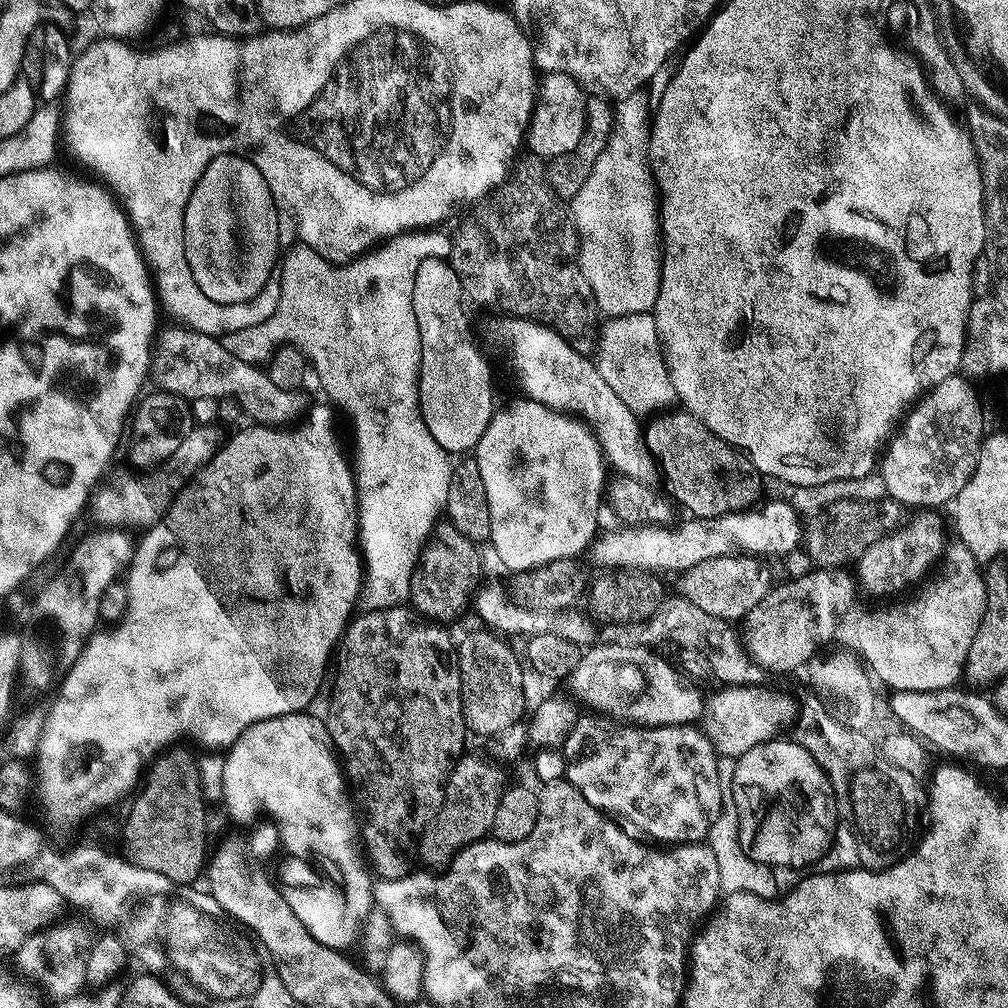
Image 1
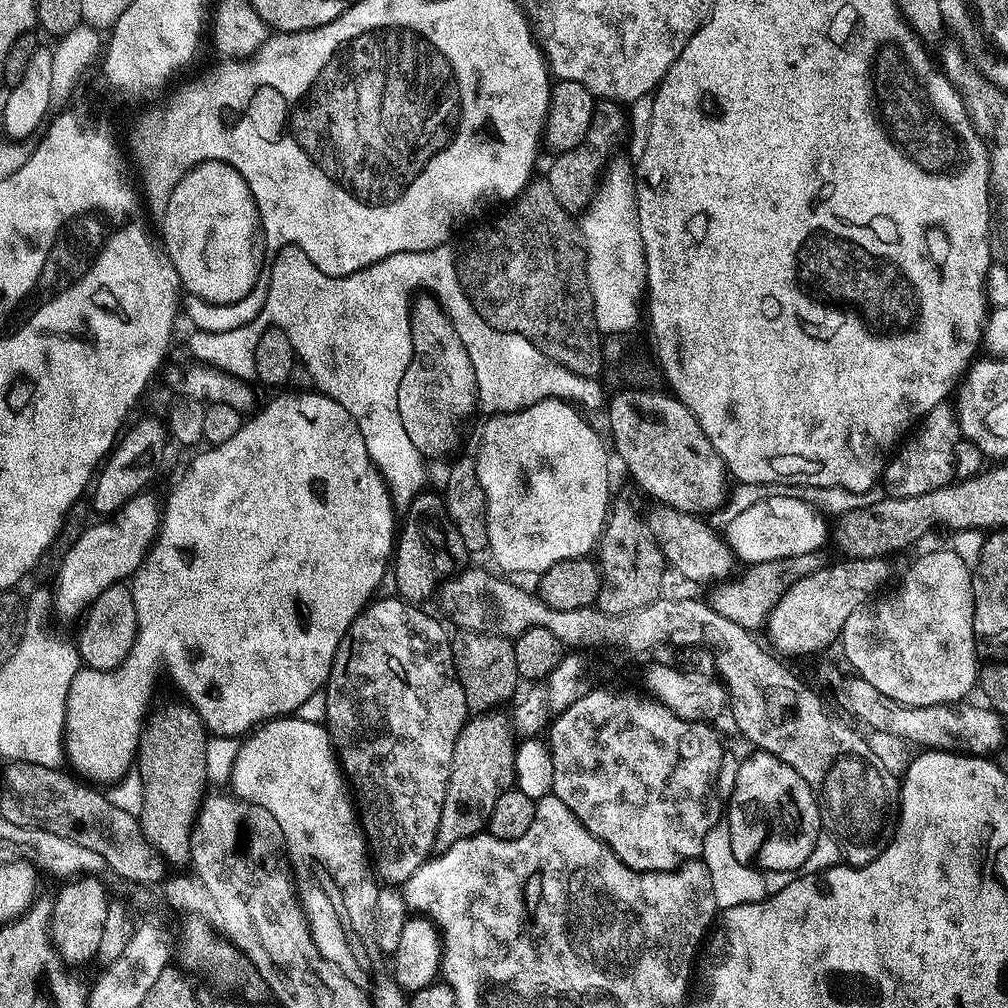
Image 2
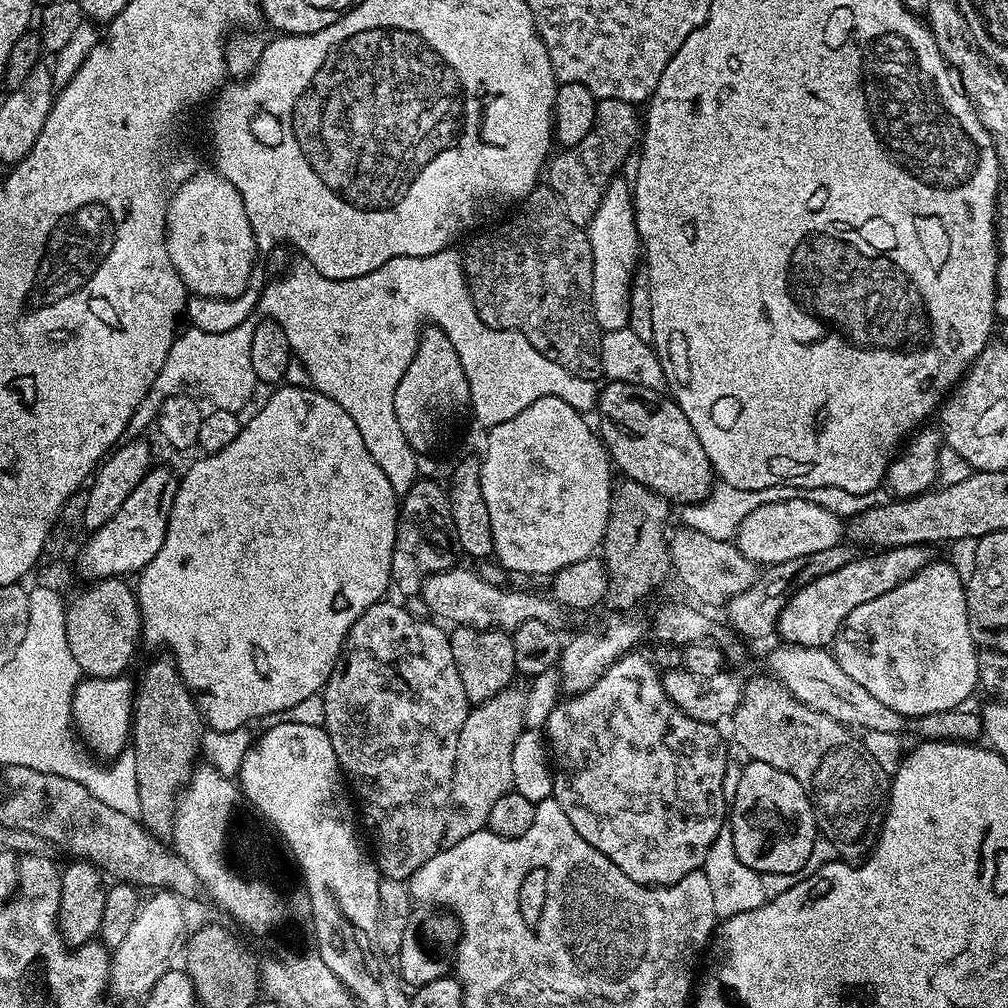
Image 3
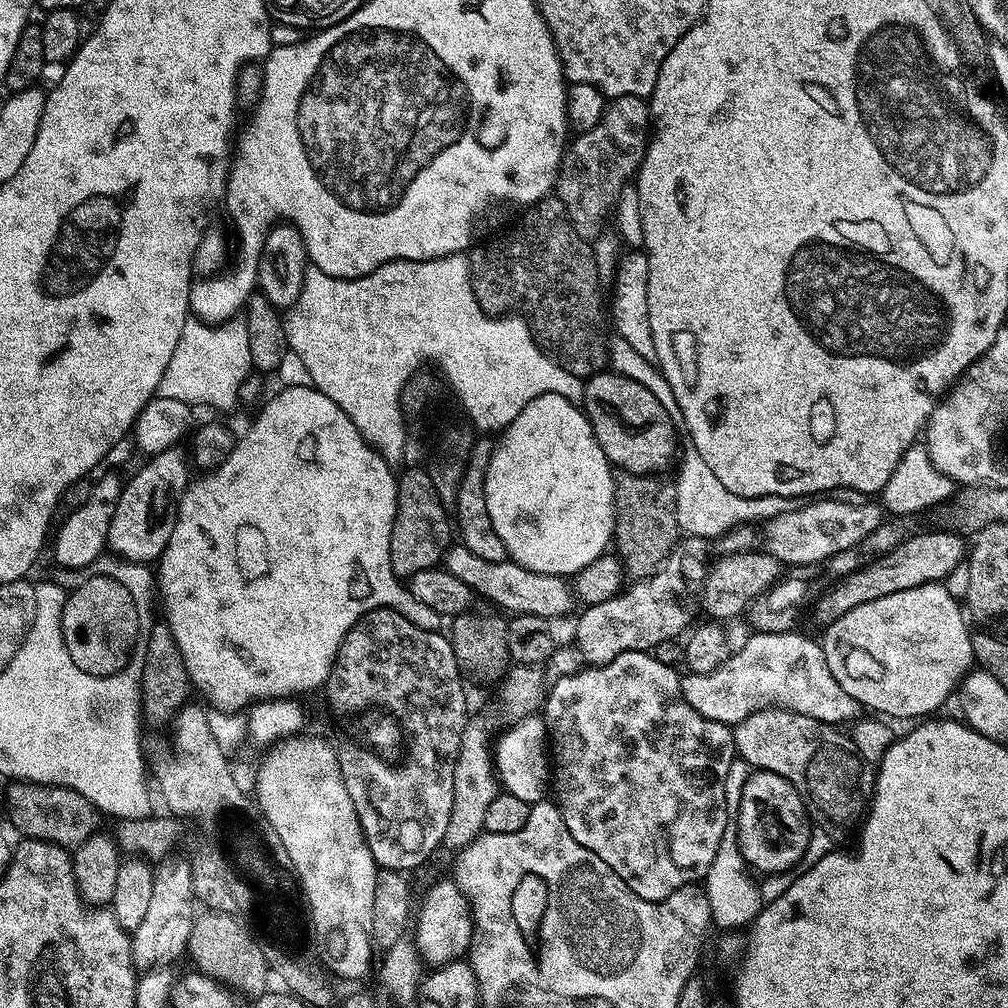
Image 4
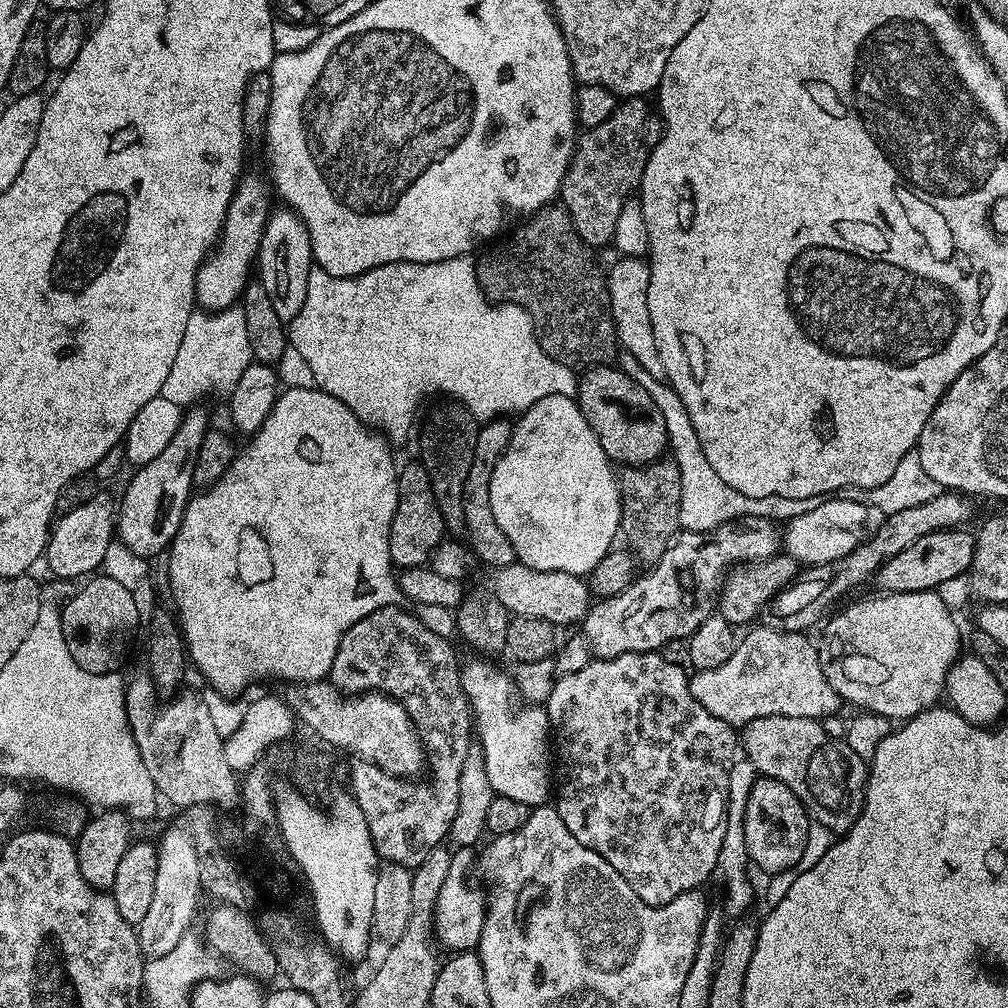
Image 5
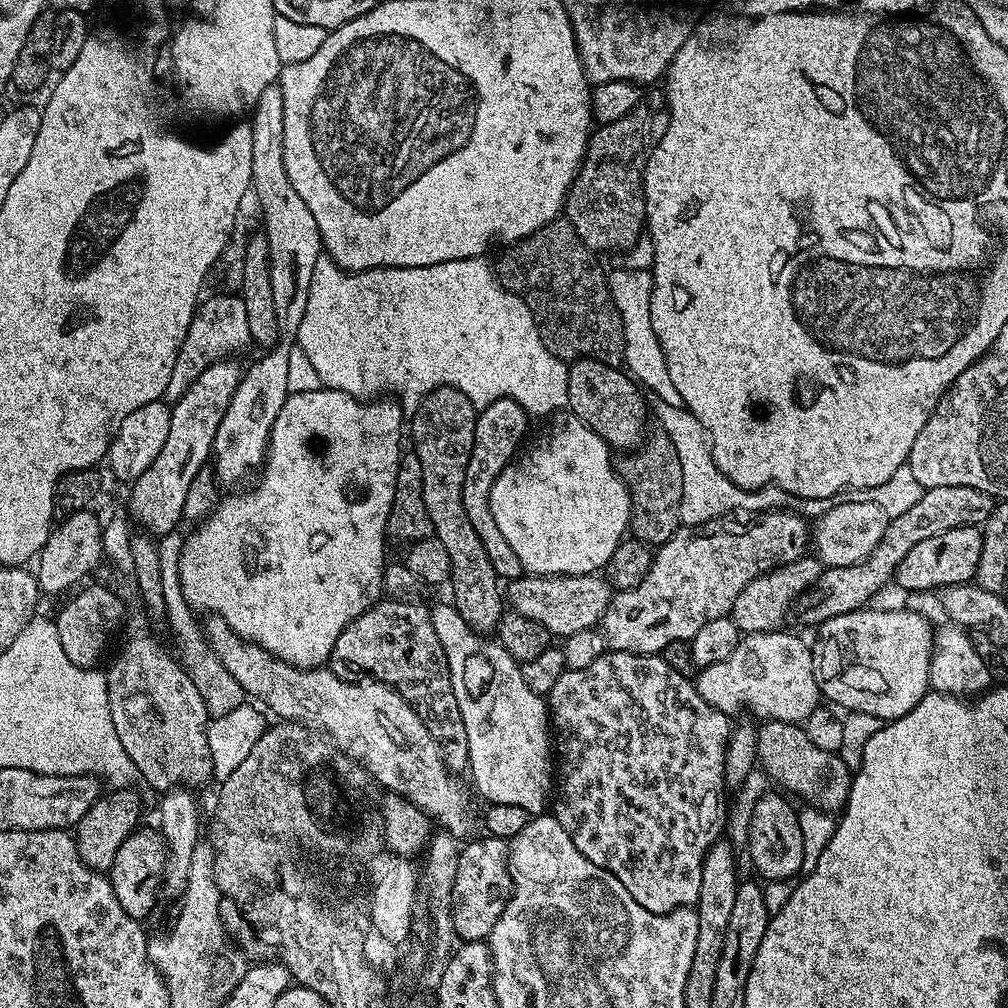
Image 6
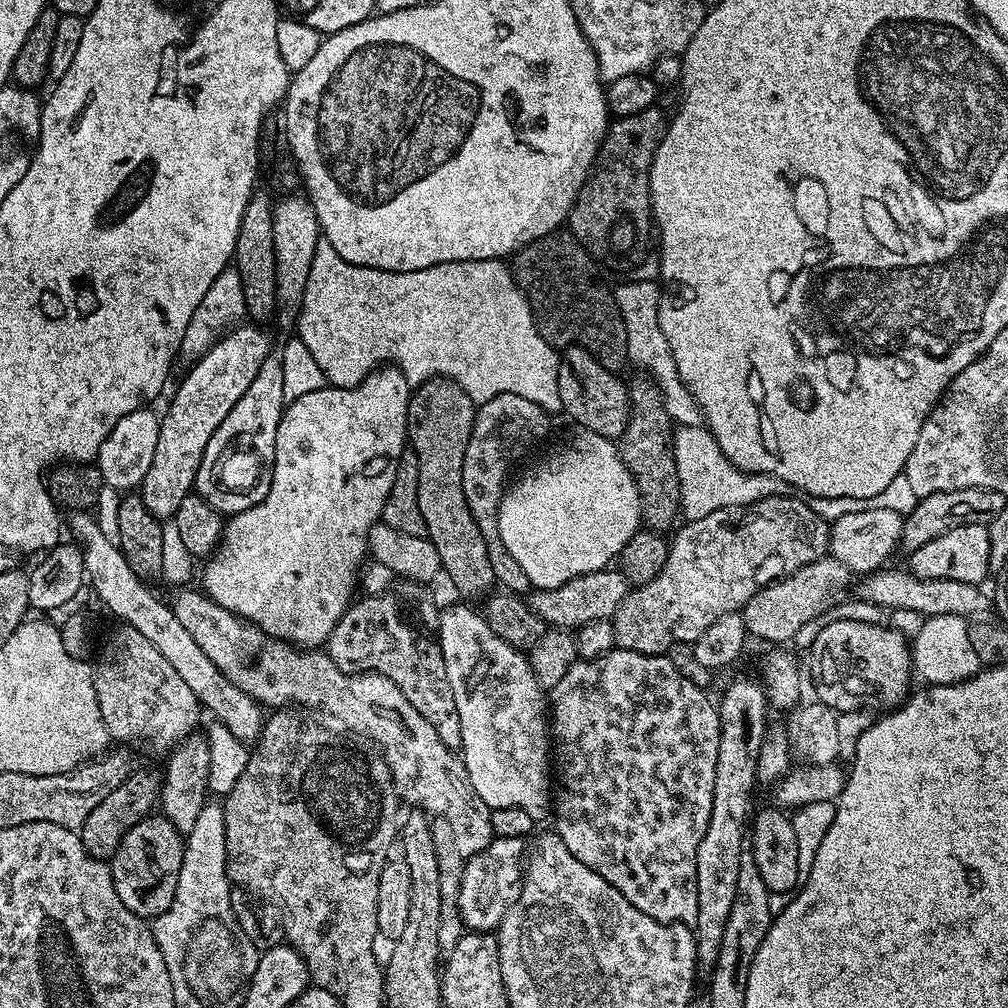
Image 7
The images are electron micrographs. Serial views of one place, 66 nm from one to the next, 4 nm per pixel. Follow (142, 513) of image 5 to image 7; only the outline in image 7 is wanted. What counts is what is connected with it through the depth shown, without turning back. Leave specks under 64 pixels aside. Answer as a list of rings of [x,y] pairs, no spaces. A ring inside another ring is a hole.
[[[239,328],[221,335],[207,349],[209,352],[185,374],[168,409],[162,412],[157,450],[142,483],[143,502],[158,518],[171,517],[184,496],[193,491],[195,474],[210,436],[249,389],[250,382],[257,377],[259,367],[268,356],[269,338],[267,340],[256,328]]]

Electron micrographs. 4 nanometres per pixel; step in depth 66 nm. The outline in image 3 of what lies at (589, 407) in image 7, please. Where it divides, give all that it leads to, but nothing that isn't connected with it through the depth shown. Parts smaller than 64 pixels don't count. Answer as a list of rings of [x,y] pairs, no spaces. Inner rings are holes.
[[[613,380],[605,383],[603,387],[599,389],[598,413],[599,412],[600,428],[598,427],[598,435],[604,447],[610,450],[611,463],[615,465],[619,471],[621,468],[621,470],[624,471],[623,475],[627,477],[627,479],[633,480],[634,482],[642,482],[642,486],[654,490],[657,494],[663,496],[665,500],[669,502],[675,502],[675,500],[677,500],[677,505],[680,506],[686,504],[698,504],[712,494],[712,489],[714,487],[714,469],[712,463],[706,454],[706,450],[702,446],[702,442],[698,438],[698,434],[694,432],[694,426],[690,424],[686,418],[686,414],[682,414],[682,410],[676,405],[675,400],[669,398],[667,395],[650,390],[649,388],[643,388],[641,384],[627,384],[621,380]]]

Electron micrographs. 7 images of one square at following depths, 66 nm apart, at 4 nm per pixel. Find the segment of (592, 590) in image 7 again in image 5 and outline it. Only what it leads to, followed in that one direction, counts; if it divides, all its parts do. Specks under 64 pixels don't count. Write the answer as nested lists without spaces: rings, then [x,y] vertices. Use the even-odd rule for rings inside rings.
[[[517,562],[495,569],[491,575],[490,590],[512,616],[542,618],[557,626],[579,625],[594,600],[587,579],[569,572],[534,570],[530,566]]]

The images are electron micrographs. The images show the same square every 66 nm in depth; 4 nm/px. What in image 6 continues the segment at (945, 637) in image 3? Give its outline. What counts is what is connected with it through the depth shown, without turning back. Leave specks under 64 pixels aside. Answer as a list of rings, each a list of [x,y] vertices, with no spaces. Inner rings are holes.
[[[876,606],[856,608],[853,612],[824,620],[812,648],[812,665],[820,695],[825,701],[833,700],[828,702],[837,709],[874,714],[881,722],[887,722],[910,714],[910,710],[914,710],[914,706],[918,706],[918,702],[922,702],[922,698],[930,691],[928,675],[934,628],[928,625],[926,617],[916,612],[907,612],[904,608],[872,607]]]

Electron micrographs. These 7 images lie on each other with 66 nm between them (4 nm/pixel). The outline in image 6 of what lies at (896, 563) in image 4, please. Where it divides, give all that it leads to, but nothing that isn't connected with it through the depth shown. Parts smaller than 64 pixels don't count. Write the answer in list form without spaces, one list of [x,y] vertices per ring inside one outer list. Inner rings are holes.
[[[962,526],[946,530],[946,534],[937,534],[935,538],[926,538],[912,547],[898,562],[894,577],[895,587],[905,588],[908,592],[928,592],[931,588],[943,590],[954,584],[967,584],[975,581],[978,570],[978,558],[982,554],[982,531],[979,527]]]

